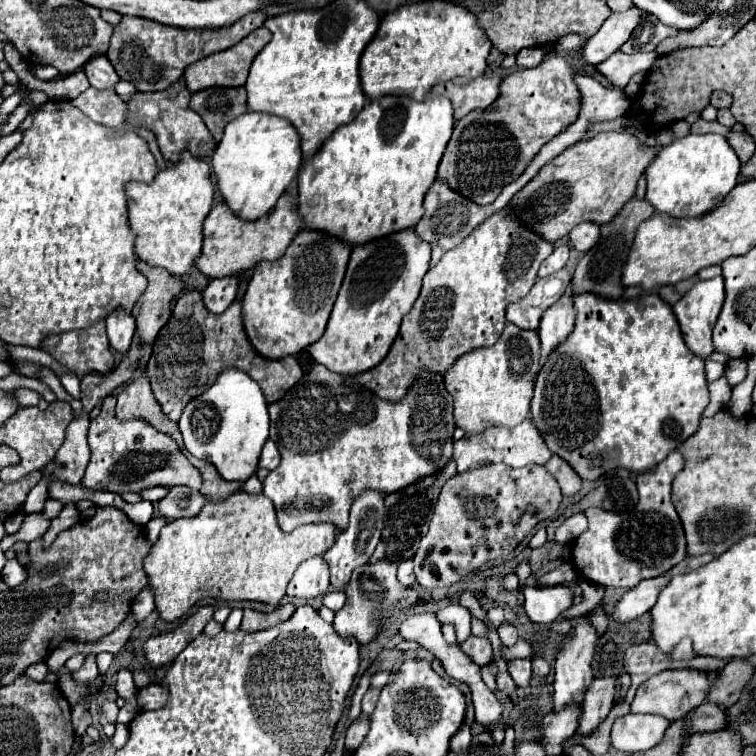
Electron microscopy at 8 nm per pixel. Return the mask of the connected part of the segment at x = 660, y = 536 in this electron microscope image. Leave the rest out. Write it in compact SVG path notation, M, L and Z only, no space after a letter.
M672 451L662 463L658 463L658 467L654 471L638 475L636 485L638 485L640 499L638 499L636 509L630 515L608 513L608 511L598 509L598 507L590 507L590 509L584 511L584 515L588 519L588 529L572 541L572 549L570 549L574 569L580 577L584 577L586 581L590 581L594 585L600 585L600 587L630 589L636 583L640 583L642 579L658 577L658 575L670 571L674 565L678 565L686 557L686 541L684 541L682 523L680 523L680 517L678 517L678 513L676 513L676 509L670 501L670 485L682 469L684 469L682 453Z

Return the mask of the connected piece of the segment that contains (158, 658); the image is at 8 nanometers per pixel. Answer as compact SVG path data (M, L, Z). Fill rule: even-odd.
M206 605L206 607L198 607L196 613L192 613L184 623L180 623L176 629L172 631L164 631L160 635L156 635L154 639L148 639L144 645L146 657L152 663L152 667L160 667L166 663L172 663L174 655L178 655L182 649L186 649L186 645L202 633L204 625L212 619L214 615L214 607Z

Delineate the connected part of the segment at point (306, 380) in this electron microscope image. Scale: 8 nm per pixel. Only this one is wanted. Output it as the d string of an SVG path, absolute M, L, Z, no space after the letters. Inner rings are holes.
M314 365L314 369L310 373L306 373L292 389L288 389L282 399L268 405L268 411L270 411L270 439L276 443L276 447L282 455L282 461L266 477L264 495L274 501L274 507L278 511L280 527L284 531L292 531L294 527L298 527L302 523L318 523L318 521L322 523L322 521L326 521L326 523L334 523L338 529L346 529L348 509L350 509L350 503L354 501L354 497L358 495L358 491L370 487L370 489L378 489L382 493L390 493L390 491L398 491L398 487L406 487L406 485L414 483L414 479L420 479L422 475L440 471L452 457L452 433L456 429L454 419L452 419L452 409L454 409L454 399L444 387L444 377L438 375L438 373L430 373L426 369L422 369L418 373L418 379L414 379L414 383L408 387L406 395L400 401L386 401L386 399L380 399L374 393L370 393L366 387L358 387L358 391L356 391L352 387L352 377L350 375L338 375L338 373L328 371L324 365Z

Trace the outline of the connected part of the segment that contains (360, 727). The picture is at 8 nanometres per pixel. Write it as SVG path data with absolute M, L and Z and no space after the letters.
M360 715L350 727L348 727L348 733L346 733L346 751L354 751L358 749L358 745L364 741L366 733L368 733L368 725L370 725L370 717L368 715Z

